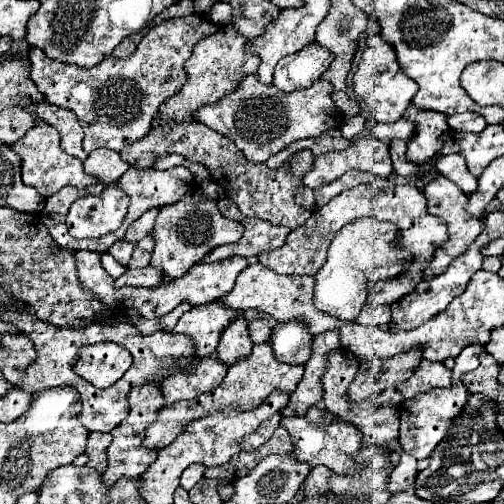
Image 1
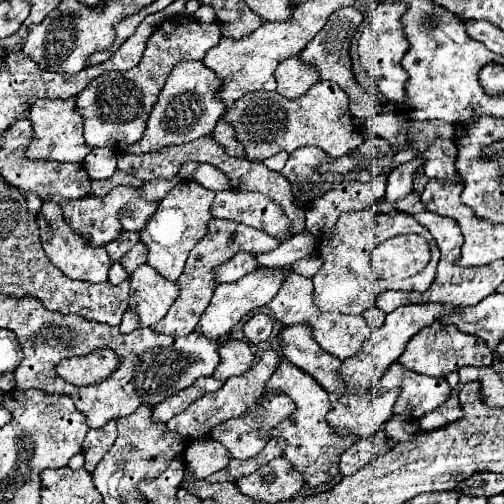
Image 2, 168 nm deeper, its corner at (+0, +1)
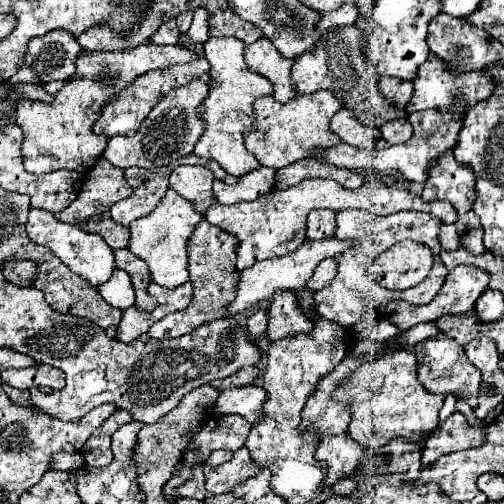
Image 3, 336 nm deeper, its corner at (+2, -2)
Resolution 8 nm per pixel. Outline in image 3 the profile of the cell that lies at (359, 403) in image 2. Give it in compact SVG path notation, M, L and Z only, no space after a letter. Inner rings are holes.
M348 434L322 438L314 456L328 466L324 486L332 486L338 480L350 476L352 470L356 468L356 464L360 462L364 450L366 448L360 446L360 442L348 438Z

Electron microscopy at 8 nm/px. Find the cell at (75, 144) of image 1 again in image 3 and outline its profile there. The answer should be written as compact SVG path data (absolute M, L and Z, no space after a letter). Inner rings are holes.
M142 44L136 48L126 48L120 52L88 52L82 50L76 58L76 74L68 78L64 88L54 94L52 102L20 100L16 104L16 124L24 130L22 156L24 168L32 174L48 174L52 170L90 170L104 154L108 138L92 132L92 124L98 120L104 104L108 104L116 94L128 88L138 76L150 70L164 70L174 64L186 64L196 60L196 54L180 44L158 46Z

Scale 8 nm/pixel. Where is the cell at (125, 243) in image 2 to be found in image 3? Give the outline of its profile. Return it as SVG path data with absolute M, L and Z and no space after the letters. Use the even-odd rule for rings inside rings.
M104 212L100 216L96 216L100 220L94 222L94 218L88 218L84 222L80 222L78 226L86 232L96 232L104 238L104 242L112 248L112 250L118 250L118 248L126 248L128 246L128 230L120 224L116 224L110 216L110 212Z

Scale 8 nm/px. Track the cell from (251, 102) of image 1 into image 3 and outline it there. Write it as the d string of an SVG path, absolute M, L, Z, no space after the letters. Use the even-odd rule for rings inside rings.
M320 90L308 96L294 96L290 102L280 104L272 96L262 96L254 102L254 116L258 122L258 130L246 134L246 148L256 156L262 166L270 166L274 170L290 166L302 158L314 154L316 148L330 148L340 140L330 134L328 126L332 116L342 108L342 102Z

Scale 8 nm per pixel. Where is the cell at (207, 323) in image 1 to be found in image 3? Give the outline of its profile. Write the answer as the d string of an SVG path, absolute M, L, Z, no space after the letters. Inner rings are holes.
M328 238L328 240L306 240L296 252L282 256L282 258L272 258L272 260L262 260L256 262L254 266L250 266L248 270L240 272L240 286L238 286L238 294L236 300L232 302L232 306L228 308L228 314L238 314L244 312L248 308L258 306L258 302L262 300L270 300L272 294L276 290L296 290L300 286L306 286L306 282L312 278L316 266L324 260L324 258L336 258L340 256L344 250L356 246L356 242L342 242L338 238Z

